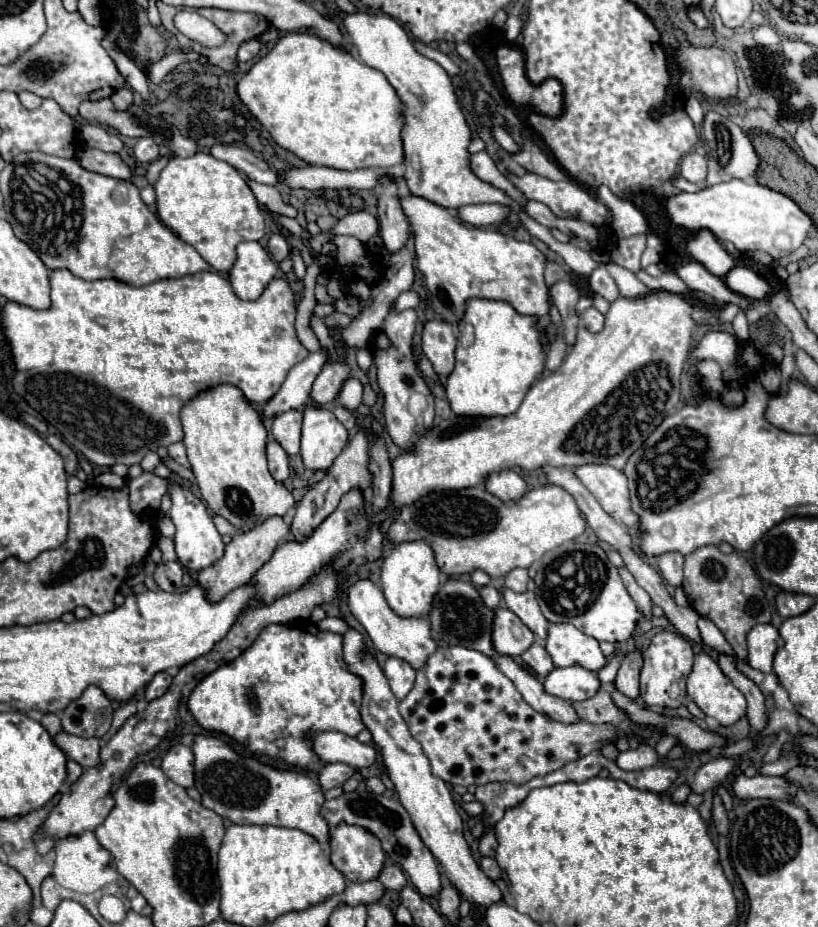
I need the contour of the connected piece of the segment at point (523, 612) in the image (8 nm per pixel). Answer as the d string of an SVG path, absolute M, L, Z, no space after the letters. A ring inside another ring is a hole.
M504 588L504 590L502 590L502 596L504 596L504 600L506 600L508 610L514 612L514 614L534 632L534 636L536 636L540 642L544 642L544 640L546 640L546 634L548 634L550 622L542 616L534 592L516 594L516 592Z

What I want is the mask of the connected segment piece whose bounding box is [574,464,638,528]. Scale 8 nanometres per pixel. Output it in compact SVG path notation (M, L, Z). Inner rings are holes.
M586 464L574 468L574 474L616 522L628 528L634 528L638 524L636 514L632 514L630 510L626 476L622 470L614 470L612 466Z

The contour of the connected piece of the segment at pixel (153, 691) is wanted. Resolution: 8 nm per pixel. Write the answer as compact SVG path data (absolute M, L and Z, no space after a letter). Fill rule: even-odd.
M158 672L152 678L152 682L146 686L146 700L150 702L150 700L162 696L170 688L170 684L172 684L172 676L168 672Z

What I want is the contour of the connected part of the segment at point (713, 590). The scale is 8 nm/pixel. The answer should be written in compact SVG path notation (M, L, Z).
M702 546L686 556L684 584L690 606L704 618L712 620L740 660L746 660L746 636L756 624L770 622L770 604L762 592L762 584L752 566L736 552L722 554L718 546Z

